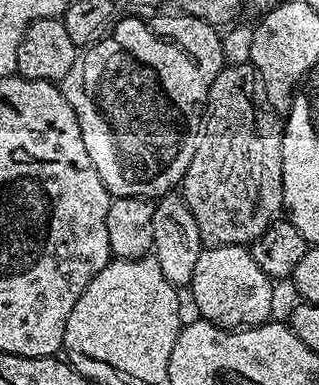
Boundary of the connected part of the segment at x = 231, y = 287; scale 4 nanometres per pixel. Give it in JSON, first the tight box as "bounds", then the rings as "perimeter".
{"bounds":[190,245,276,329],"perimeter":[[[210,245],[200,250],[190,292],[200,312],[197,314],[203,320],[221,329],[250,329],[253,325],[264,325],[273,320],[272,300],[276,293],[272,285],[273,278],[268,277],[258,263],[254,263],[249,246]]]}

